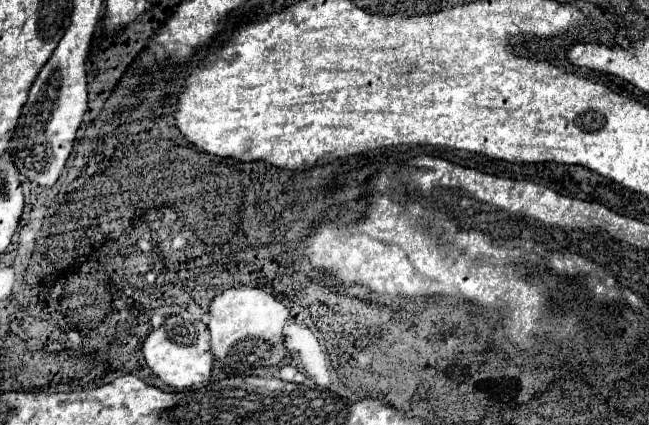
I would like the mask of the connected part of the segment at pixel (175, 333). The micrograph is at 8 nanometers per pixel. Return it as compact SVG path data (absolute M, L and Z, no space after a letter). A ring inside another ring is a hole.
M178 315L168 319L146 337L142 345L142 355L154 375L160 377L168 387L174 387L178 391L202 387L202 383L210 379L214 363L214 357L210 353L208 327L202 321L184 321Z

